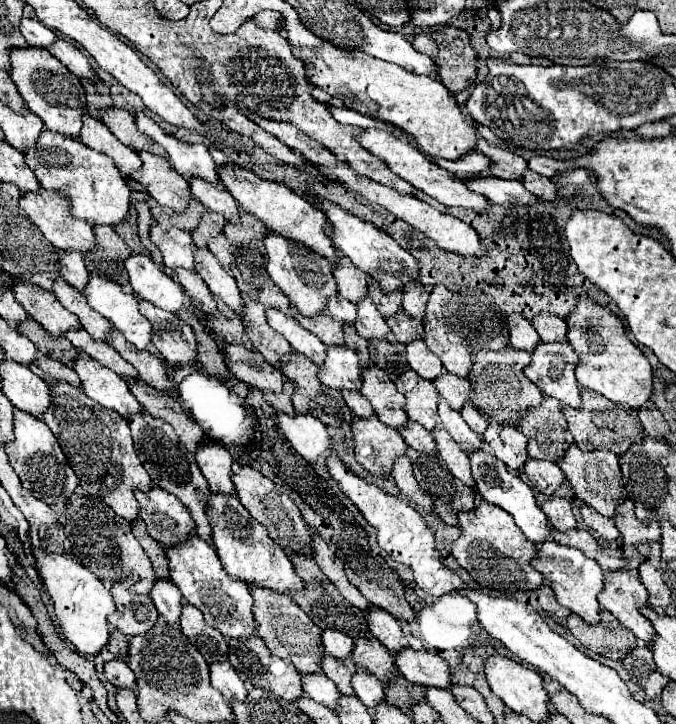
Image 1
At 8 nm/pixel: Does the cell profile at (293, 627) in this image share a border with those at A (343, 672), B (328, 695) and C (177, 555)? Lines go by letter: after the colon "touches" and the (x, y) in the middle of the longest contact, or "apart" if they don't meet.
A: touches (319, 662)
B: touches (310, 672)
C: touches (251, 608)

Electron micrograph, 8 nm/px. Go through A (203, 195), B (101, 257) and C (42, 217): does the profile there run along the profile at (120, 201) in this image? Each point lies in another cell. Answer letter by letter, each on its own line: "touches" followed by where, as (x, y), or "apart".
A: apart
B: touches (103, 224)
C: touches (70, 204)

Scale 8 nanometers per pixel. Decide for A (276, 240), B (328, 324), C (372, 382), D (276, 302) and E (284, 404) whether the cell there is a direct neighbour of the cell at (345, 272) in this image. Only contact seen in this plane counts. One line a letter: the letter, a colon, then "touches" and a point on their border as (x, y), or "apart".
A: touches (334, 279)
B: apart
C: apart
D: apart
E: apart

